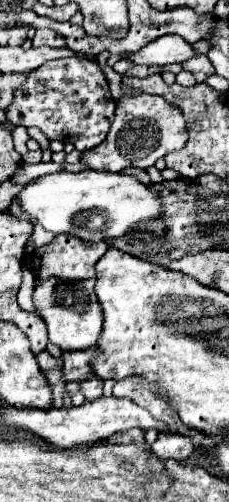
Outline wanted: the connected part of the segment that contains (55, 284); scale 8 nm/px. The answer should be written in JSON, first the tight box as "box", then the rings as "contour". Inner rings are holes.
{"box":[32,277,102,351],"contour":[[[50,277],[34,287],[32,299],[36,313],[44,319],[48,327],[48,339],[62,351],[76,351],[96,345],[102,331],[102,309],[96,301],[94,279],[58,281],[58,277]]]}

